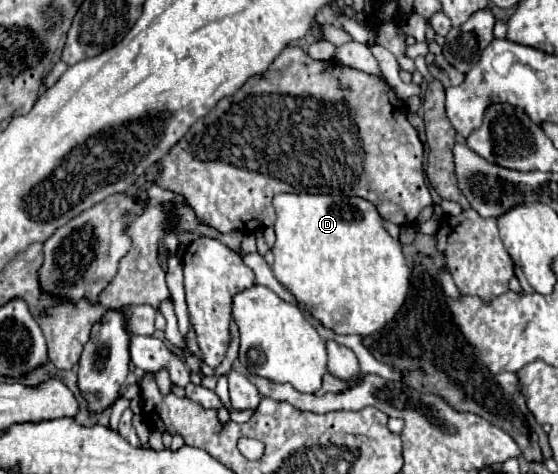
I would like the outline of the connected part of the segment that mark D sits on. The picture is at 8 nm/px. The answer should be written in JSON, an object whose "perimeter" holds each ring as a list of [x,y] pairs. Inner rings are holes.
{"perimeter":[[[278,194],[272,204],[276,210],[274,276],[296,296],[298,304],[336,334],[370,336],[382,330],[406,300],[410,268],[400,242],[386,232],[374,204],[356,196],[332,194]]]}

